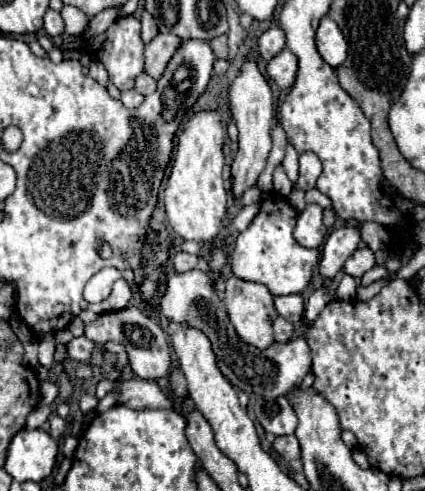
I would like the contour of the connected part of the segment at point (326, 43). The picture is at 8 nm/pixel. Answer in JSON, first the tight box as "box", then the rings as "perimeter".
{"box":[316,16,346,68],"perimeter":[[[324,16],[320,20],[320,26],[316,30],[316,48],[322,56],[322,60],[326,64],[330,64],[332,68],[336,68],[338,64],[342,64],[346,60],[346,40],[340,32],[340,28],[336,26],[336,22],[328,16]]]}

